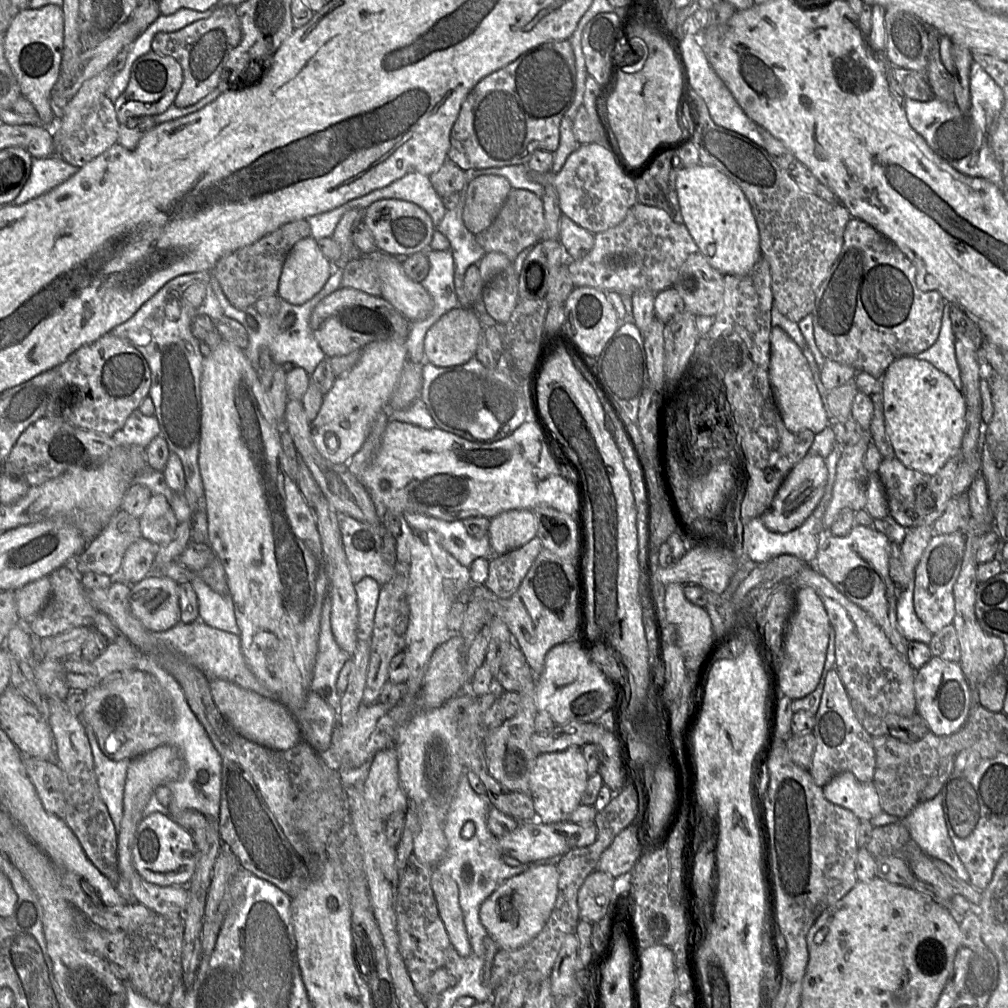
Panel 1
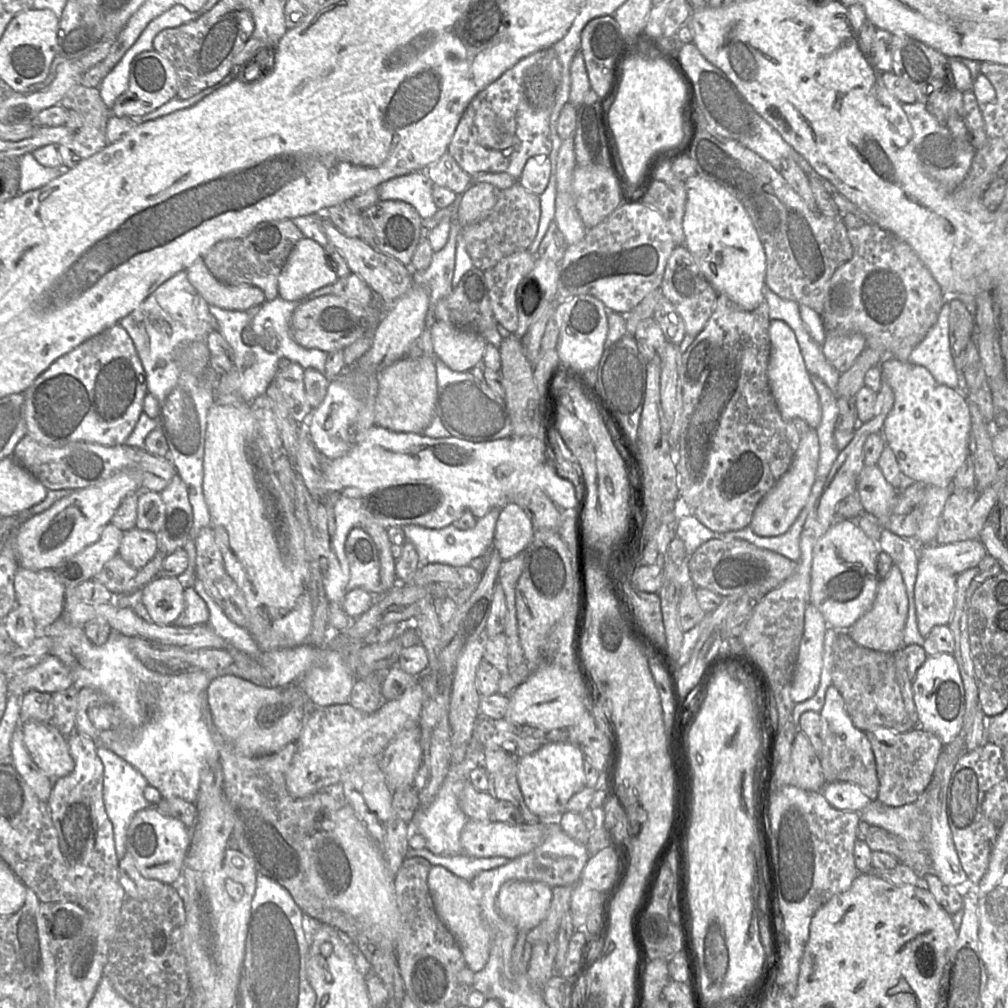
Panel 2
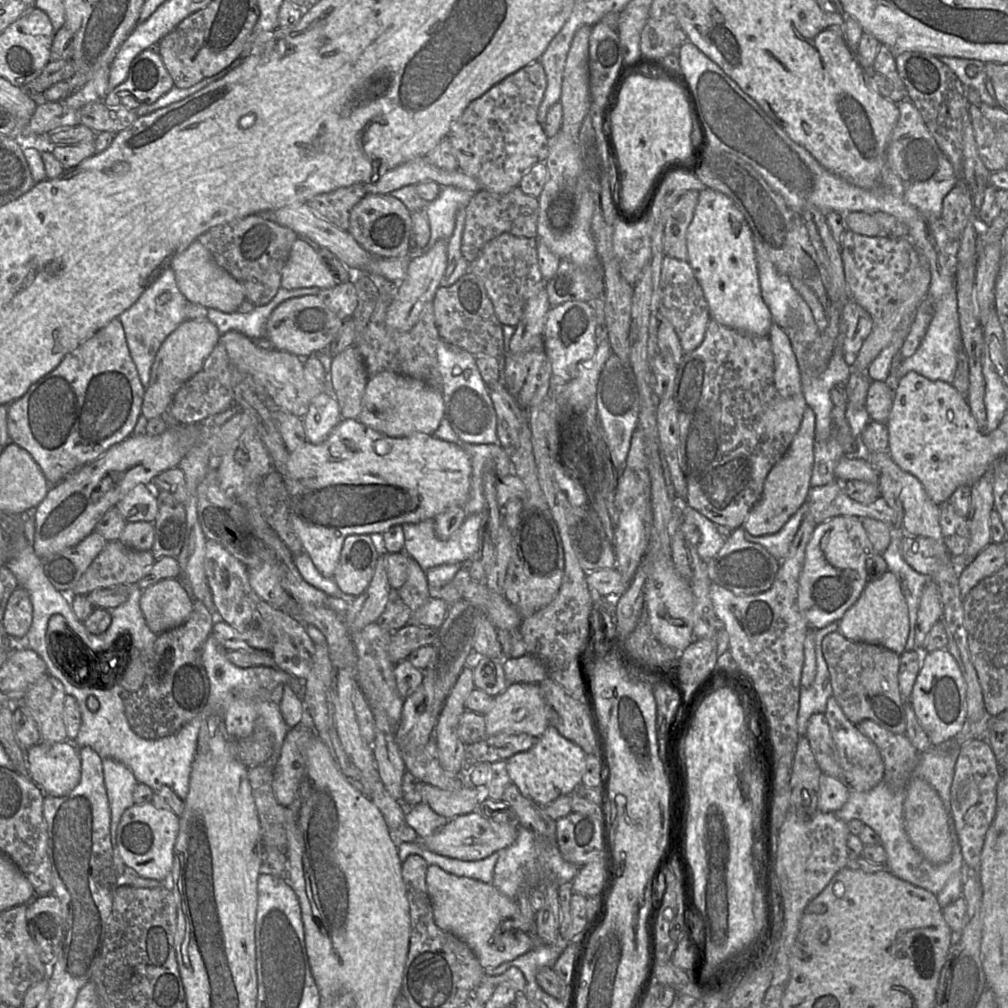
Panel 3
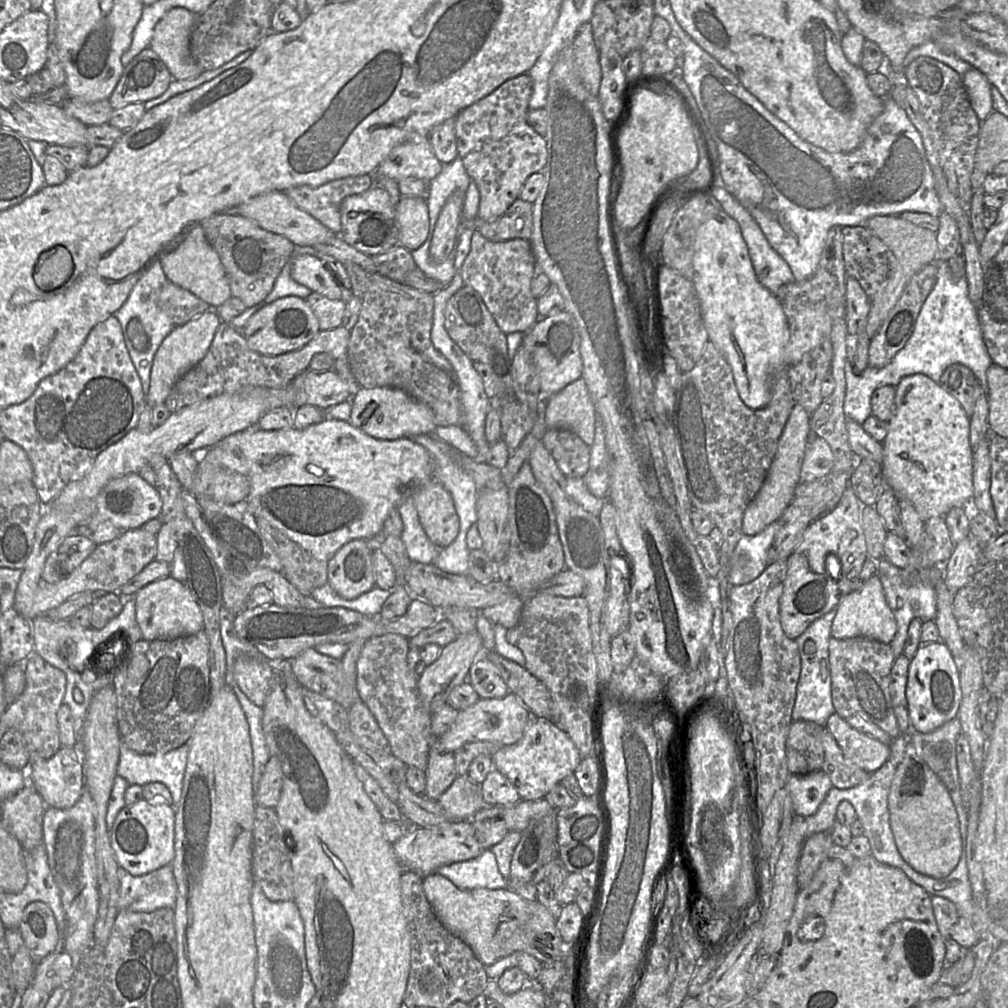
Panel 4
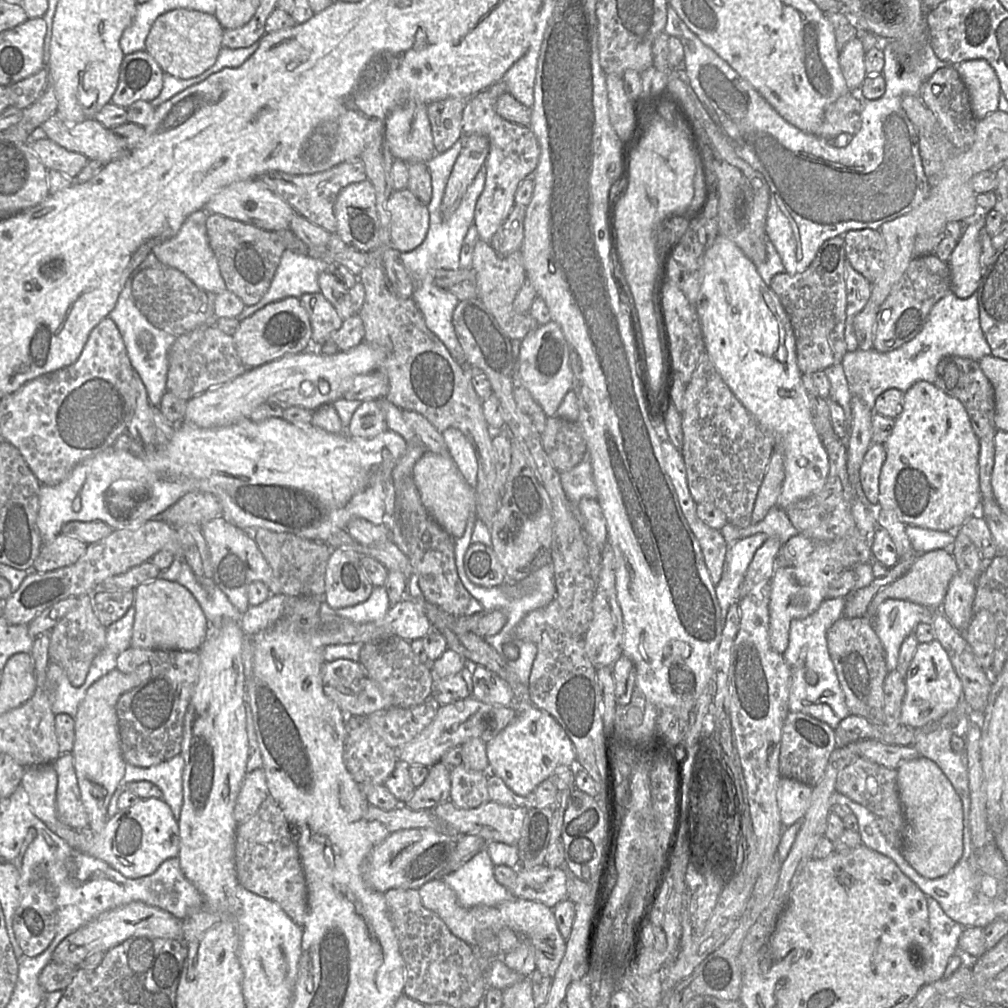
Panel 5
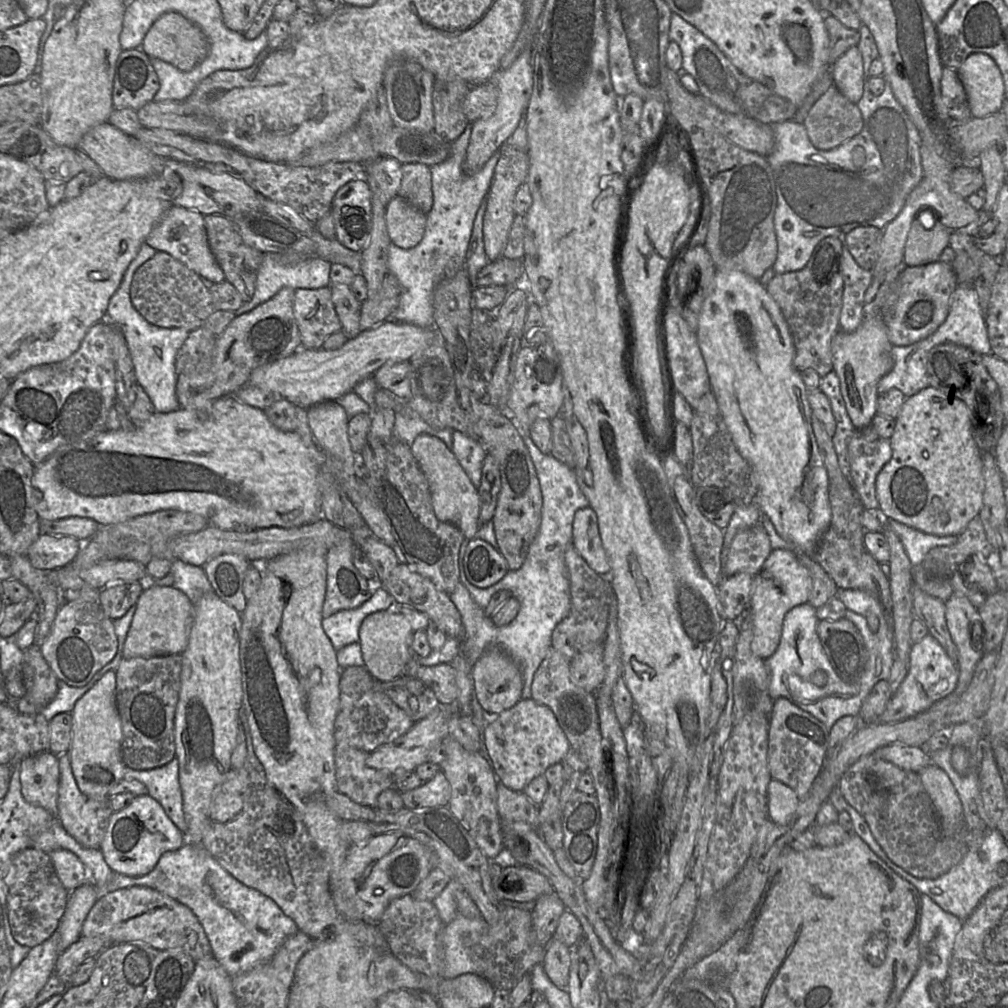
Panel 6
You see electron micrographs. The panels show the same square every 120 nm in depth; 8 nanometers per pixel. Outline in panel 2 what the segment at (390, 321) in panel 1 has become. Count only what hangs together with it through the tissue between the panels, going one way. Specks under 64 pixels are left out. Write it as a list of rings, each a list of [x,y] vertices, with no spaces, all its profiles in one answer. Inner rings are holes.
[[[334,294],[325,295],[297,307],[291,317],[290,329],[296,343],[306,349],[318,349],[325,353],[343,350],[365,333],[377,327],[388,306],[376,310],[371,304],[360,306]]]

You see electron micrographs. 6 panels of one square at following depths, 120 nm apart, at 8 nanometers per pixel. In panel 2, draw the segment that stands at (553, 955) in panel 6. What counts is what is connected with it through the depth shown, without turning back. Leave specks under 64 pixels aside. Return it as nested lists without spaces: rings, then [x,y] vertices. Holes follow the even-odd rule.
[[[432,866],[428,874],[428,887],[437,916],[455,937],[464,956],[466,967],[481,971],[487,964],[491,935],[482,918],[478,901],[472,895],[470,882],[460,878],[442,866]]]

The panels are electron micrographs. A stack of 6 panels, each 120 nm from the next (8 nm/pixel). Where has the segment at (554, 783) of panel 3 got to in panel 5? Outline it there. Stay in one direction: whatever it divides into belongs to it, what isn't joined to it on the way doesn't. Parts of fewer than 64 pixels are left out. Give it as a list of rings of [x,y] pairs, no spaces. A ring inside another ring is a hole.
[[[533,704],[516,705],[515,718],[493,739],[486,742],[486,755],[489,762],[489,773],[500,777],[517,795],[530,797],[535,788],[548,779],[558,766],[576,764],[574,746],[560,724],[546,711]]]

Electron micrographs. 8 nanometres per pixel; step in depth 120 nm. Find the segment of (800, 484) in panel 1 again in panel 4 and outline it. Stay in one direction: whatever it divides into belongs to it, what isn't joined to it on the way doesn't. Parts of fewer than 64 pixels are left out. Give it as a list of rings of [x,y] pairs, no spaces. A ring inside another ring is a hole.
[[[795,404],[778,442],[768,474],[744,511],[742,532],[744,535],[756,535],[768,525],[780,519],[794,498],[794,491],[800,483],[800,472],[810,434],[810,414],[800,404]]]

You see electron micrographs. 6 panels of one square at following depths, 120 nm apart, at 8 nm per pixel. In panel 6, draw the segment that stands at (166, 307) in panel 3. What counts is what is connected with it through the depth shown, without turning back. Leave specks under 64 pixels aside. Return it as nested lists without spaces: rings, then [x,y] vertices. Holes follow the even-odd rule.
[[[146,242],[140,246],[136,257],[129,264],[118,289],[108,303],[106,320],[122,333],[134,366],[136,382],[149,397],[155,411],[169,413],[179,408],[176,398],[175,358],[190,332],[181,328],[161,328],[148,323],[134,308],[130,298],[130,286],[134,273],[156,252]]]

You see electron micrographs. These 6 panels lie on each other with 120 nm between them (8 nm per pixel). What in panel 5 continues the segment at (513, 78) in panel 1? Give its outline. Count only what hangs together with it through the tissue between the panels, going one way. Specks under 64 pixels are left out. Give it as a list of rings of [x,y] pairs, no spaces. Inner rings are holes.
[[[503,80],[478,92],[466,100],[462,117],[463,135],[482,134],[487,136],[490,142],[489,153],[484,162],[485,185],[474,212],[478,236],[488,243],[507,219],[515,204],[515,193],[519,184],[527,176],[532,176],[540,156],[540,146],[532,129],[506,120],[496,112],[497,99],[505,92],[508,92],[508,87]]]

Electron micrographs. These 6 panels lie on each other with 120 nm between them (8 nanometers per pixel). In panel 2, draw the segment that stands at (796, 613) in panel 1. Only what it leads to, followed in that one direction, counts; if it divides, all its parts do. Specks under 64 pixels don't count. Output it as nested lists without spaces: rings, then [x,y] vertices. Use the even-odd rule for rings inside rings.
[[[808,603],[790,689],[790,696],[795,704],[812,698],[817,692],[821,679],[824,636],[827,627],[821,612],[813,604]]]

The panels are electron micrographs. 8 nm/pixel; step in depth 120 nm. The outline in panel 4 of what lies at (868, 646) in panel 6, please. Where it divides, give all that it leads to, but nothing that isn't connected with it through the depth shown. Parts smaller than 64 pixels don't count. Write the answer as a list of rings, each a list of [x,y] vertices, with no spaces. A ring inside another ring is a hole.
[[[885,557],[877,561],[878,572],[886,602],[893,612],[897,632],[890,642],[890,647],[894,653],[895,658],[903,654],[904,644],[907,638],[908,628],[913,619],[919,618],[923,622],[934,620],[936,616],[936,595],[933,587],[922,582],[910,582],[908,579],[914,575],[908,575],[903,569],[891,564]],[[834,607],[825,615],[814,620],[806,630],[798,636],[797,642],[800,658],[801,672],[797,683],[796,699],[792,710],[793,721],[810,721],[826,727],[828,718],[835,713],[831,693],[831,672],[829,664],[829,640],[831,627],[838,607]]]

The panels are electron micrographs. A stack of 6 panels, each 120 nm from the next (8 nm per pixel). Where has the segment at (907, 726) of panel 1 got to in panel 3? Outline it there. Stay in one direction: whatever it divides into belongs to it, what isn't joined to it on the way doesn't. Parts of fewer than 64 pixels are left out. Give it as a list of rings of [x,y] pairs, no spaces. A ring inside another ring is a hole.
[[[838,631],[832,632],[824,637],[822,641],[822,651],[830,673],[830,681],[833,689],[833,696],[835,697],[836,701],[838,702],[843,713],[845,714],[845,716],[849,721],[851,721],[855,725],[858,725],[862,720],[869,719],[876,722],[881,727],[891,731],[894,734],[906,733],[906,717],[904,712],[904,701],[902,700],[901,693],[899,690],[899,684],[898,684],[898,670],[899,670],[899,663],[900,663],[900,655],[877,644],[866,643],[866,642],[855,642],[855,641],[848,640]]]

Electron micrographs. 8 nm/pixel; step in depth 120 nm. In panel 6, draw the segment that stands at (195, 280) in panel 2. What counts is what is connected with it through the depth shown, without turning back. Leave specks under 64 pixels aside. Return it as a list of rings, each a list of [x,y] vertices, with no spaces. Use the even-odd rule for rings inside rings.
[[[176,205],[171,206],[155,224],[145,242],[156,251],[168,253],[200,278],[205,278],[212,283],[220,283],[225,280],[225,275],[208,243],[204,215],[198,211]]]

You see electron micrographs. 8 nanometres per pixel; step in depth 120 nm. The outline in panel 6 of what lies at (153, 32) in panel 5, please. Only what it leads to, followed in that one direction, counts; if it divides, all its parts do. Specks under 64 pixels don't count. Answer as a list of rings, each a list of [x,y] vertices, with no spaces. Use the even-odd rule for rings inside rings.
[[[167,12],[152,24],[140,49],[150,58],[160,59],[188,72],[205,60],[209,53],[209,42],[197,25],[177,12]]]

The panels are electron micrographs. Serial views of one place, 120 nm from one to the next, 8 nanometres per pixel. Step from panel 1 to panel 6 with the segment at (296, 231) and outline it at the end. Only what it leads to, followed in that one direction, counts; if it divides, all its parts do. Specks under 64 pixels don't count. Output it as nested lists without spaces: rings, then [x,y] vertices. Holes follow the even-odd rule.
[[[205,215],[204,224],[210,249],[225,275],[225,280],[234,286],[243,303],[250,301],[254,294],[257,272],[264,253],[246,245],[232,219],[226,216]]]

